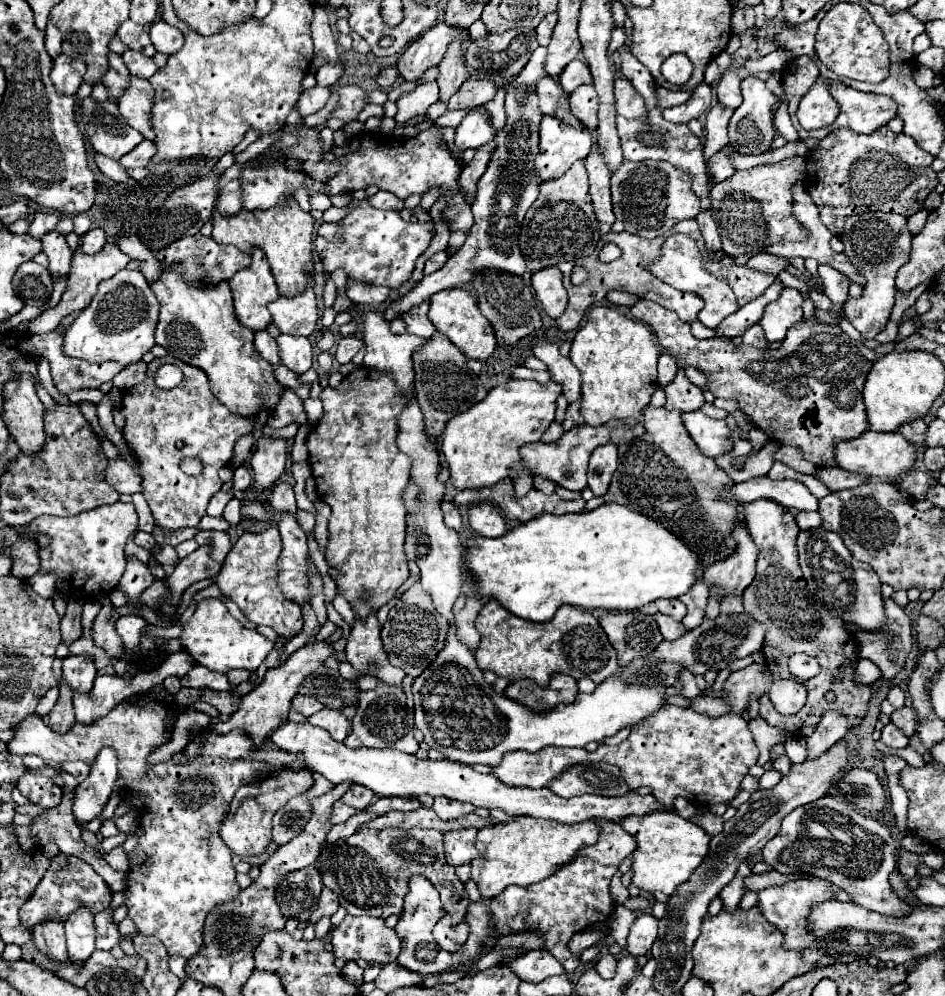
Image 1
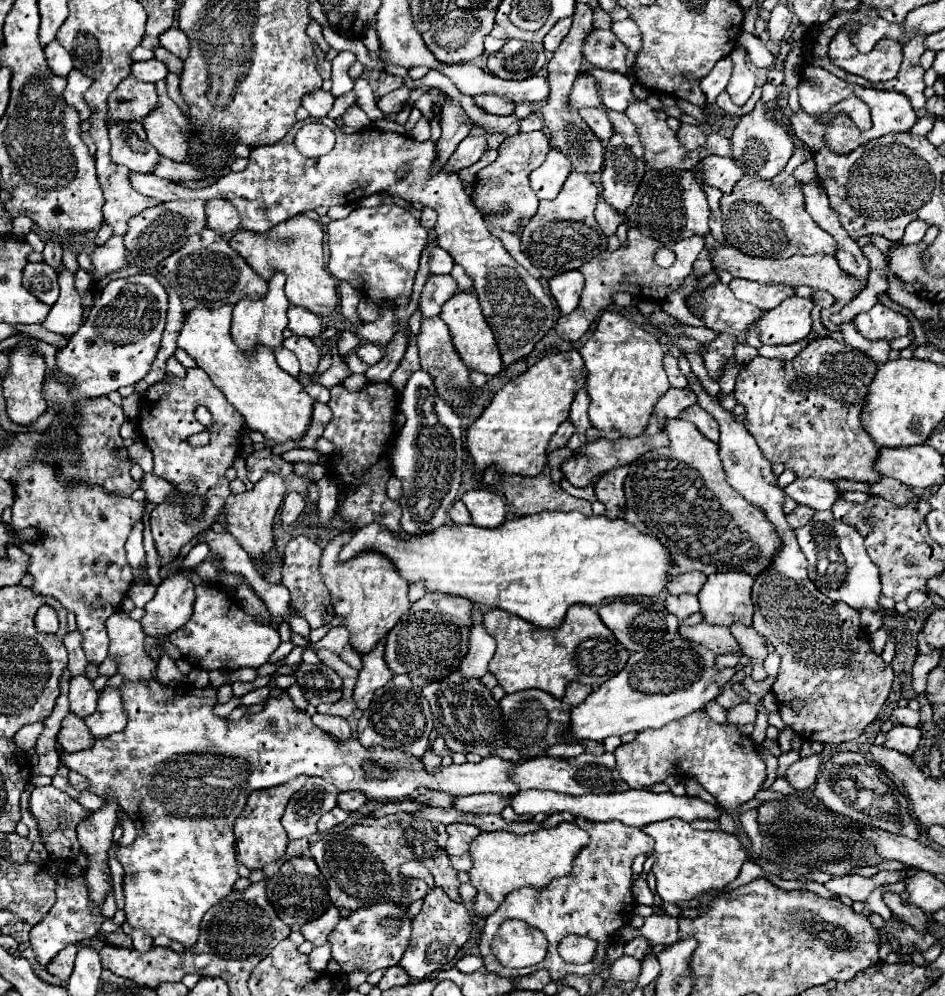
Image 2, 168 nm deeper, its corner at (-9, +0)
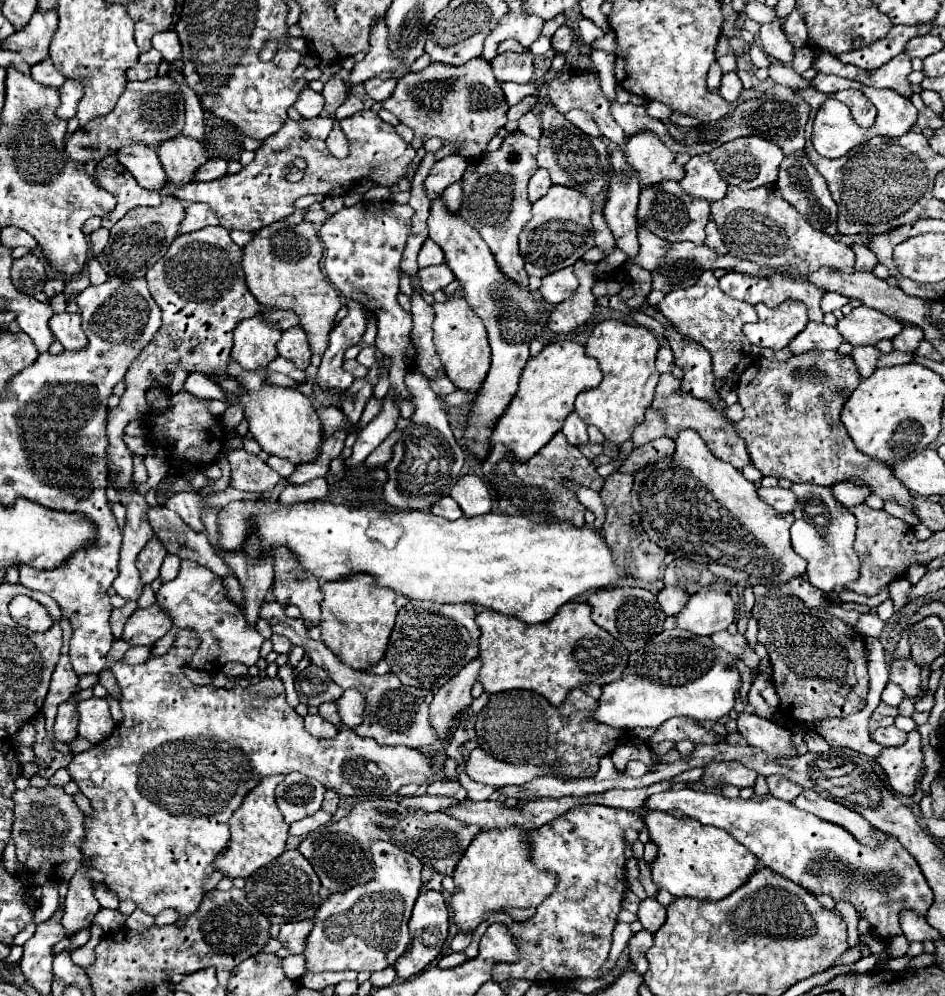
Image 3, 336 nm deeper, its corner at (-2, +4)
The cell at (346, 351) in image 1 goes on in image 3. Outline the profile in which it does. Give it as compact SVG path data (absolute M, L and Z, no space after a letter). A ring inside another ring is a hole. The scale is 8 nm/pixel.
M362 347L362 351L358 353L358 357L356 357L364 367L372 367L376 361L378 361L378 355L376 355L376 349L374 347Z

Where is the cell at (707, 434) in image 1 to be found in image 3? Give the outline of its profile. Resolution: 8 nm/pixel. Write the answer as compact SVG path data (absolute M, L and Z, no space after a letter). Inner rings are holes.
M672 373L662 374L656 386L656 397L654 397L654 401L652 401L652 407L662 409L664 415L666 415L666 423L668 423L666 437L674 439L678 431L690 427L690 429L694 429L694 431L700 433L700 437L708 443L708 447L710 447L720 459L728 461L728 463L734 465L736 469L746 467L746 465L750 463L750 457L748 457L748 451L746 451L744 441L738 437L738 433L734 431L734 427L732 427L708 401L696 399L696 397L692 397L690 393L676 393L678 387L680 387L680 381L678 381Z

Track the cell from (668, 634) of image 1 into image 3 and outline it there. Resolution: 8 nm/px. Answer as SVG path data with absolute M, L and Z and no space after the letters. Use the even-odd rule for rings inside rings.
M720 631L720 633L716 633L716 635L712 635L710 637L712 639L712 643L716 643L718 647L722 647L724 651L728 651L728 653L732 653L732 655L742 655L744 651L746 651L746 637L738 631L738 633L728 633L728 631Z

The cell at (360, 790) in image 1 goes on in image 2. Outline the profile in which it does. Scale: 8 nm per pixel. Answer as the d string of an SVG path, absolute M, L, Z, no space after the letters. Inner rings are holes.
M347 791L347 793L339 793L337 795L337 805L343 809L343 811L357 811L361 805L365 805L365 801L367 801L367 797L363 795L363 793L359 793L359 791Z

